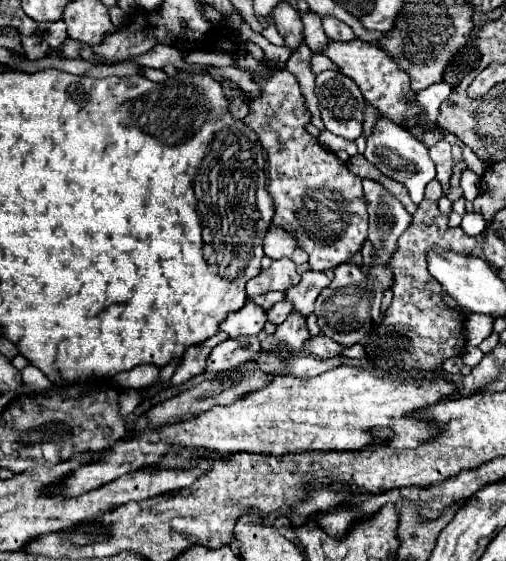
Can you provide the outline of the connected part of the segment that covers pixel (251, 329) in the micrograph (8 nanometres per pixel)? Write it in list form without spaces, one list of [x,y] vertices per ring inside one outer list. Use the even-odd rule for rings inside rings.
[[[247,302],[239,312],[227,314],[227,320],[219,324],[219,330],[225,332],[229,338],[253,336],[263,330],[265,322],[267,322],[265,310],[259,308],[255,302]]]

